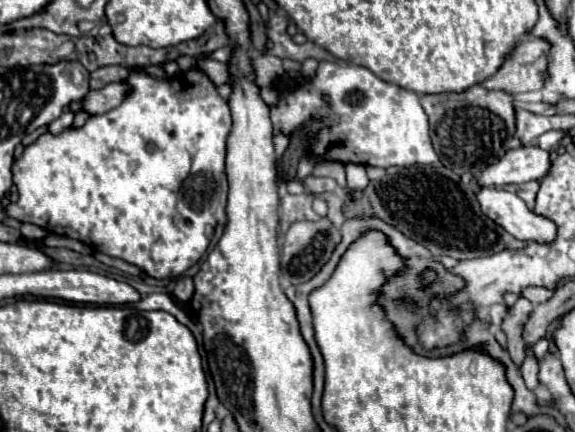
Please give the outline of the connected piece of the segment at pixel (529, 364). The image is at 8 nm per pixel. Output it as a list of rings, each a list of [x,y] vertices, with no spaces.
[[[526,346],[526,360],[522,362],[522,376],[524,376],[524,382],[526,382],[526,386],[528,388],[532,388],[534,390],[534,386],[538,386],[540,382],[538,382],[538,366],[540,362],[538,362],[538,358],[532,354],[532,348],[530,346]]]

